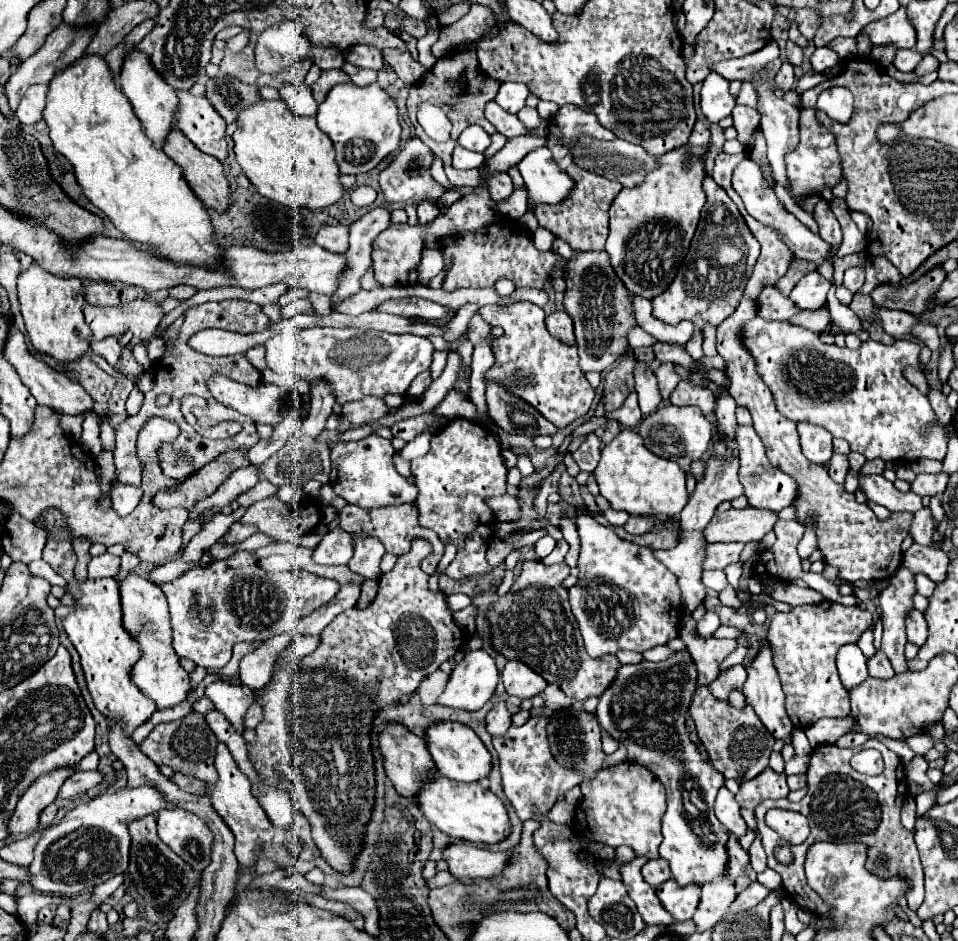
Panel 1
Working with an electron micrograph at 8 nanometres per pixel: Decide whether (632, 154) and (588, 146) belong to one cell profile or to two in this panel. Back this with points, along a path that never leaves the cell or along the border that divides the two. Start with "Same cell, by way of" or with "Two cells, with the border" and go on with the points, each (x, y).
Same cell, by way of (630, 152)

